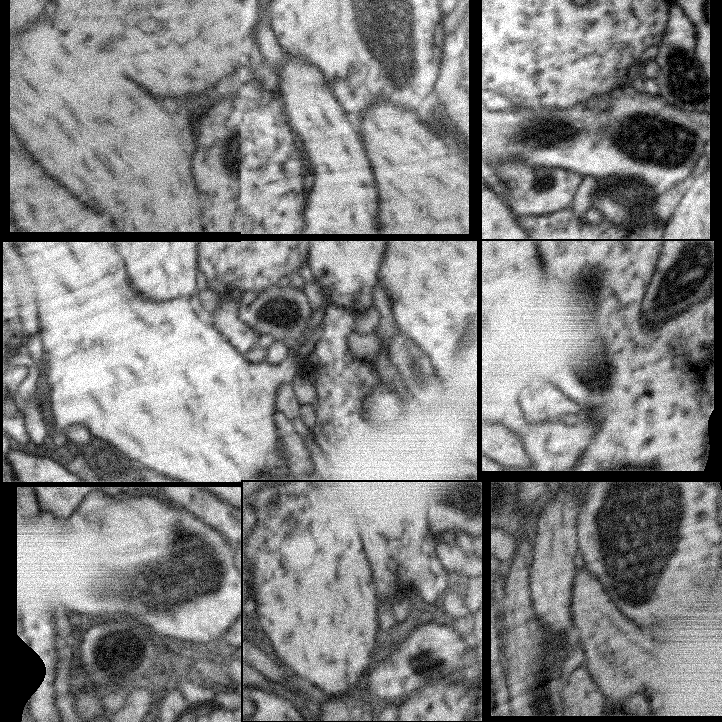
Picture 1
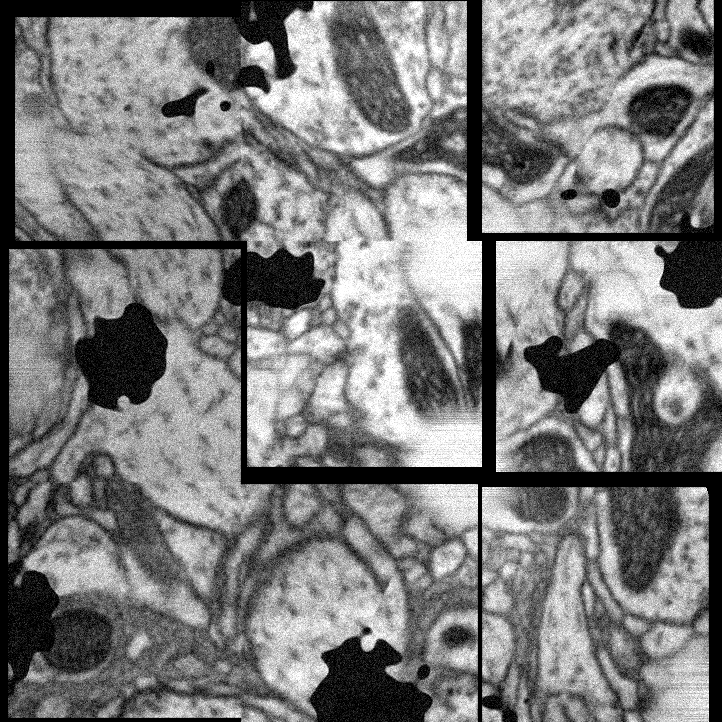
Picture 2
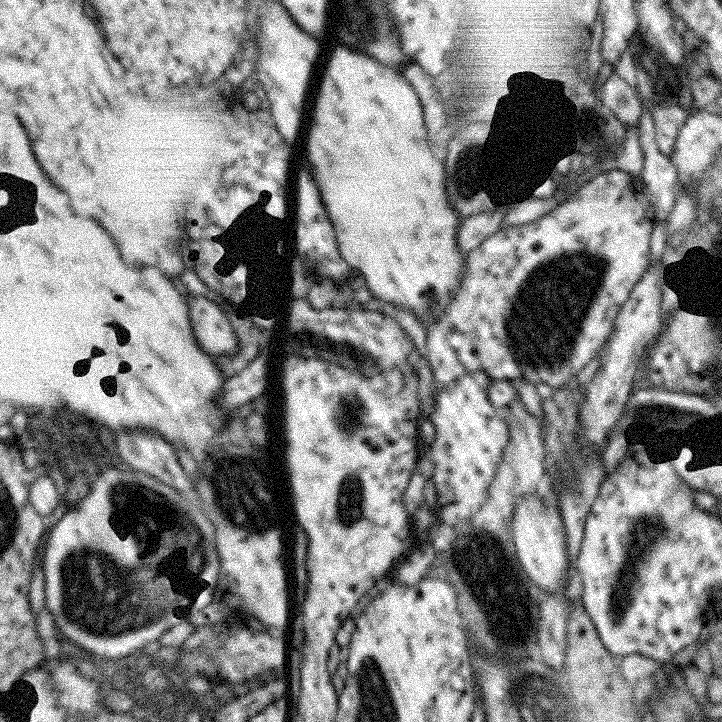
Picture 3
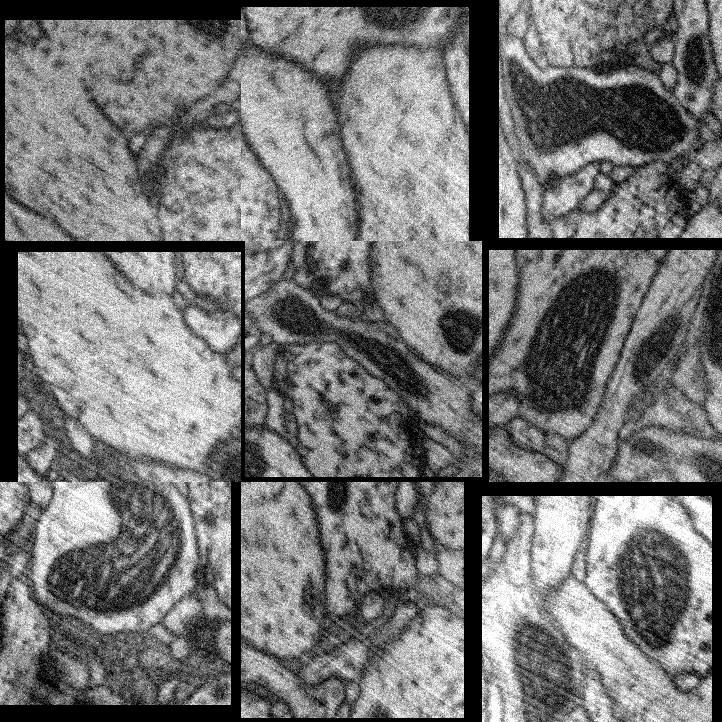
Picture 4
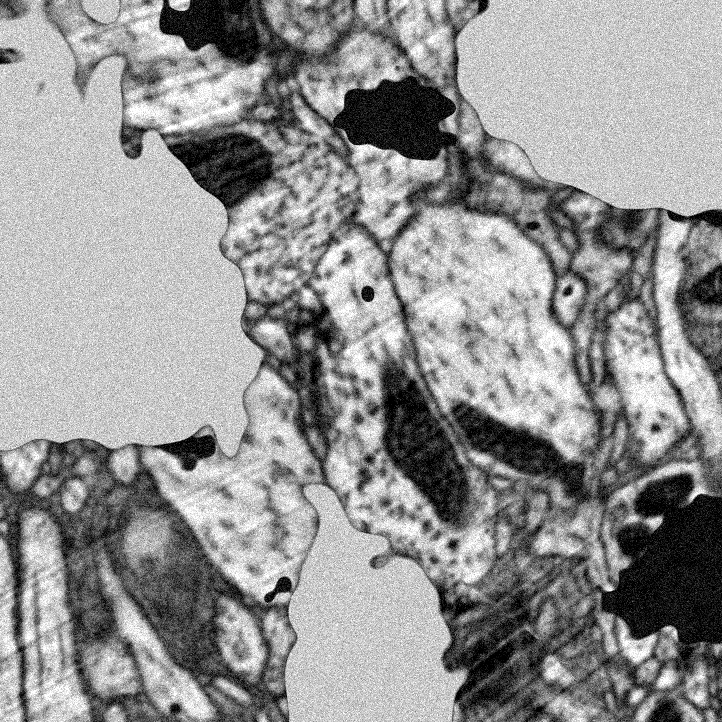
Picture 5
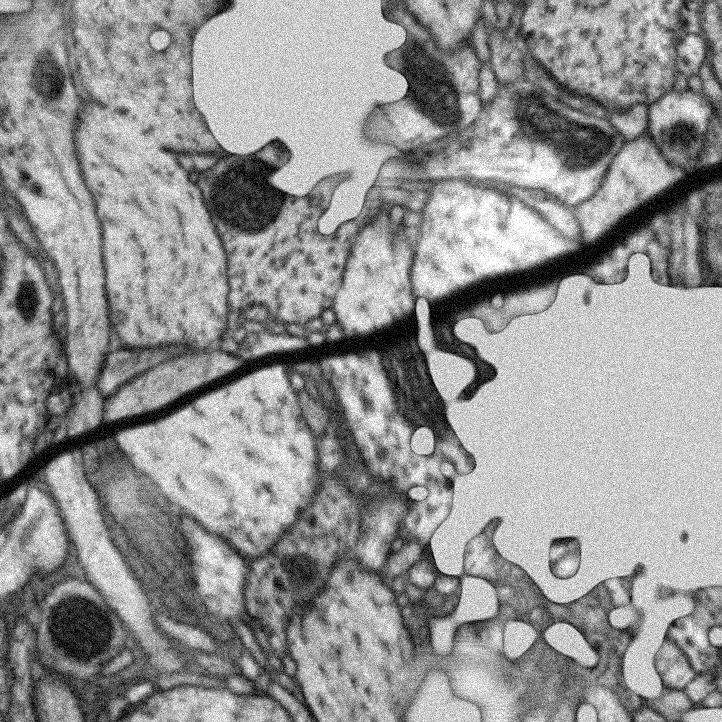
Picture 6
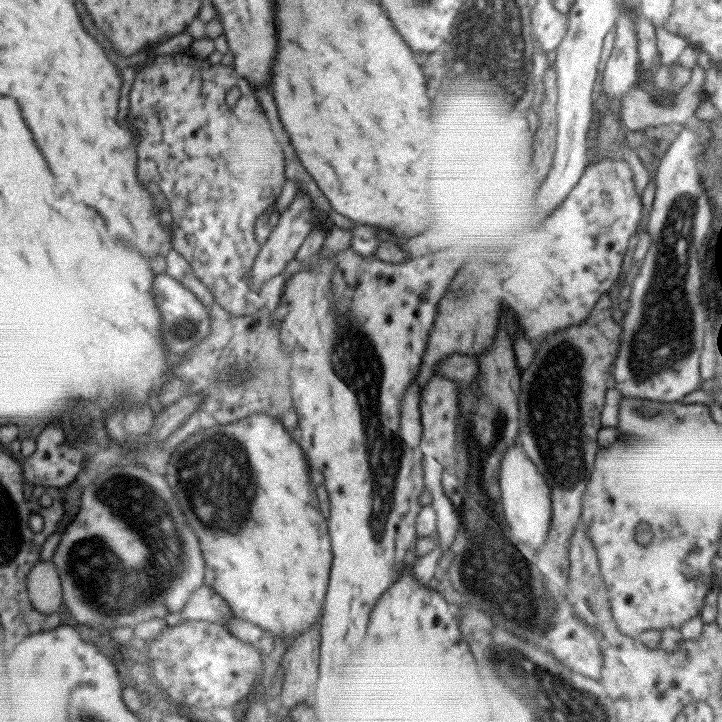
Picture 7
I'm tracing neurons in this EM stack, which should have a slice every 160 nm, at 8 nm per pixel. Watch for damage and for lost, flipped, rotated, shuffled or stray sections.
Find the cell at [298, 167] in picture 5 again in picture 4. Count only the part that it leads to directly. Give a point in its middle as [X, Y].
[228, 223]

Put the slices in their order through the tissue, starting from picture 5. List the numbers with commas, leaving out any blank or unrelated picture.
5, 6, 2, 1, 4, 3, 7

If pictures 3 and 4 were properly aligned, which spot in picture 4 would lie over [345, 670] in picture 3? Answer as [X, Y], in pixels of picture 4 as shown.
[342, 685]

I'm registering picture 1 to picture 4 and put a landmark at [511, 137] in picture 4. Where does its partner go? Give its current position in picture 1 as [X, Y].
[464, 160]

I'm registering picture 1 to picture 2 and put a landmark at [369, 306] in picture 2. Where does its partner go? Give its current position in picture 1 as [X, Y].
[354, 308]

